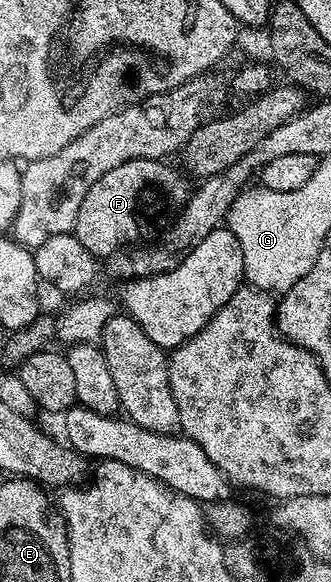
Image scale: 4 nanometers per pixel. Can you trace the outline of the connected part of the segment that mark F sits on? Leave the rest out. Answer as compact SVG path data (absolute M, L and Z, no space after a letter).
M131 159L118 165L118 169L110 169L110 173L103 175L88 190L78 209L74 234L93 257L111 255L123 248L127 239L138 238L140 231L144 235L150 234L152 219L158 218L163 211L175 212L183 208L190 194L189 180L167 165L159 159Z

